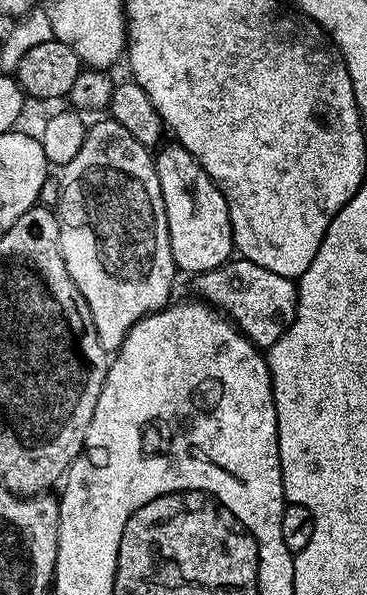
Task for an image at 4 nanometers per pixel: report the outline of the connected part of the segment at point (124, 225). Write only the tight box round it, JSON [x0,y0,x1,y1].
[56,118,176,354]

